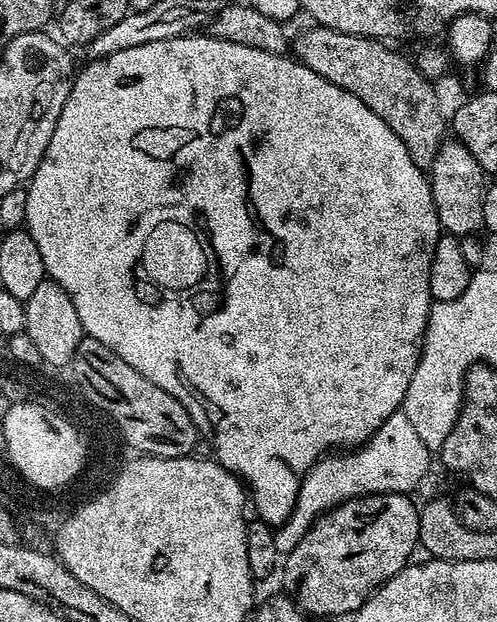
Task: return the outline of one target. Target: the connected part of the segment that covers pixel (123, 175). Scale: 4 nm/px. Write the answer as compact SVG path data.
M190 33L190 34L188 34L188 35L180 35L180 36L179 36L179 37L175 37L175 38L174 38L174 39L164 39L164 40L163 40L163 41L151 41L151 45L134 45L134 47L133 47L133 48L131 48L131 49L123 49L123 50L121 50L121 52L120 52L120 53L111 53L111 57L103 57L103 58L102 58L102 59L89 59L89 60L88 60L88 62L86 62L86 64L87 64L87 65L86 65L86 67L85 67L85 68L83 68L83 69L82 69L82 71L81 71L81 68L80 68L80 70L78 70L78 71L77 71L77 72L76 72L76 75L75 75L75 78L74 78L74 80L73 80L73 88L72 88L72 89L71 89L71 93L70 93L70 94L69 94L69 96L68 96L68 97L67 97L67 105L63 105L63 113L59 113L59 121L55 121L55 133L51 133L51 141L50 141L50 142L49 142L49 144L48 144L48 145L47 145L47 149L46 149L46 150L45 150L45 152L44 152L44 153L43 153L43 157L42 157L42 158L41 158L41 160L40 160L40 161L39 161L39 165L38 165L38 166L37 166L37 168L36 168L36 169L35 169L35 173L34 173L34 174L33 174L33 177L32 177L32 179L30 179L30 180L29 180L29 182L28 182L28 184L27 184L27 217L26 217L26 218L25 218L25 226L24 226L24 230L27 230L27 231L29 231L29 232L30 232L30 233L31 233L31 237L35 237L35 245L39 245L39 254L41 254L41 255L42 255L42 257L43 257L43 265L44 265L44 266L45 266L45 273L46 273L46 276L48 276L48 278L51 278L51 279L53 279L53 280L54 280L54 281L56 281L56 283L57 283L57 284L58 284L58 285L59 285L59 286L61 286L61 288L63 288L63 289L64 289L64 291L65 291L65 292L66 292L66 293L67 293L67 297L71 297L71 302L73 302L73 303L74 303L74 305L75 305L75 313L79 313L79 321L80 321L80 322L81 322L81 330L82 330L82 332L84 332L84 334L85 334L85 335L86 335L86 336L88 336L88 338L91 338L91 339L94 339L94 340L95 340L95 341L99 341L99 342L100 342L100 343L102 343L102 344L103 344L103 345L107 345L107 349L111 349L111 353L115 353L115 354L116 354L116 355L118 355L118 356L119 356L119 357L123 357L123 361L127 361L127 365L131 365L131 369L135 369L135 370L136 370L136 371L138 371L138 372L139 372L139 373L143 373L143 377L147 377L147 381L155 381L155 385L159 385L159 389L163 389L163 390L164 390L164 391L166 391L166 392L167 392L167 393L171 393L171 397L175 397L175 401L179 401L179 405L183 405L183 409L187 409L187 413L188 413L188 414L189 414L189 416L190 416L190 417L191 417L191 421L195 421L195 425L196 425L196 426L197 426L197 430L198 430L198 432L200 432L200 434L201 434L201 435L202 435L202 436L204 436L204 438L205 438L205 435L206 435L206 437L207 437L207 438L209 438L209 439L210 439L210 441L211 441L211 442L213 442L213 451L214 451L214 452L213 452L213 451L212 451L212 454L213 454L213 455L214 455L214 456L215 456L215 458L216 458L216 460L217 460L217 462L218 462L218 463L220 463L220 464L221 464L221 466L223 466L223 467L226 467L226 469L228 469L228 470L229 470L229 471L232 471L232 472L233 472L233 474L234 474L234 475L236 475L236 476L237 476L237 478L238 478L238 479L240 479L240 480L242 480L242 481L243 481L243 483L244 483L244 486L245 486L245 487L246 487L246 488L247 488L247 491L248 491L248 494L249 494L249 495L250 495L250 496L251 496L251 507L252 507L252 510L253 510L253 507L254 507L254 509L255 509L255 510L257 510L257 512L255 512L255 515L256 515L256 518L258 518L258 519L262 519L262 520L263 520L263 522L265 522L265 523L267 523L267 524L269 524L269 526L270 526L270 527L272 527L272 528L274 528L274 529L276 529L276 528L278 528L278 527L281 527L281 526L283 526L283 525L284 525L284 523L285 523L285 522L286 522L286 521L287 521L287 517L291 517L291 513L292 513L292 512L293 512L293 510L294 510L294 509L295 509L295 501L296 501L296 500L297 500L297 494L298 494L298 493L299 493L299 485L300 485L300 484L301 484L301 479L302 479L302 477L304 477L304 475L306 475L306 474L307 474L307 472L308 472L308 471L310 471L310 470L311 470L311 469L312 469L312 467L314 467L314 466L315 466L315 464L316 464L316 463L317 463L317 462L319 462L319 460L321 460L321 458L322 458L322 457L323 457L323 456L324 456L324 455L325 455L325 454L326 454L326 453L329 453L329 452L332 452L332 451L333 451L333 450L334 450L334 449L352 449L352 448L354 448L354 447L359 447L359 446L361 446L361 444L362 444L362 443L365 443L365 442L367 442L367 441L368 441L368 439L369 439L369 438L370 438L370 437L372 437L372 436L373 436L373 434L374 434L374 433L376 433L376 431L377 431L377 430L378 430L378 429L379 429L379 425L383 425L383 421L387 421L387 417L391 417L391 416L392 416L392 415L394 415L394 414L395 414L395 412L396 412L396 411L399 411L399 410L402 410L402 403L403 403L403 401L404 401L404 394L405 394L405 393L407 393L407 387L408 387L408 386L409 386L409 384L410 384L410 382L411 382L411 377L412 377L412 374L413 374L413 372L415 372L415 369L416 369L416 366L417 366L417 365L419 365L419 361L420 361L420 357L421 357L421 349L422 349L422 347L423 347L423 345L424 345L424 335L425 335L425 330L426 330L426 329L427 329L427 327L428 327L428 317L429 317L429 308L430 308L430 304L431 304L431 300L430 300L430 298L429 298L429 278L430 278L430 277L431 277L431 257L432 257L432 256L433 256L433 254L434 254L434 253L435 253L435 245L436 245L436 244L437 244L437 242L438 242L438 241L439 241L439 240L441 240L441 236L442 236L442 234L443 234L443 232L442 232L442 230L441 230L441 222L440 222L440 221L439 221L439 213L438 213L438 212L437 212L437 210L436 210L436 209L435 209L435 201L434 201L434 200L433 200L433 190L431 190L431 188L429 188L429 176L428 176L428 174L426 174L426 172L425 172L425 171L424 171L424 170L423 170L423 168L421 168L421 167L420 167L420 166L419 166L419 165L415 165L415 161L411 161L411 153L407 153L407 145L403 145L403 141L399 141L399 137L395 137L395 133L391 133L391 128L389 128L389 126L388 126L388 125L386 125L386 124L385 124L385 122L384 122L384 121L383 121L383 120L382 120L382 119L380 119L380 118L379 118L379 116L378 116L378 115L376 115L376 113L371 113L371 109L367 109L367 105L363 105L363 101L359 101L359 97L355 97L355 96L354 96L354 95L352 95L352 94L351 94L351 93L347 93L347 89L339 89L339 85L331 85L331 81L327 81L327 80L326 80L326 79L324 79L324 78L323 78L323 77L319 77L319 73L311 73L311 69L307 69L307 65L303 65L303 64L302 64L302 63L301 63L301 62L299 62L299 61L298 61L298 60L297 60L297 59L296 59L296 58L293 58L293 57L290 57L290 56L289 56L289 55L276 55L276 54L275 54L275 53L263 53L263 49L251 49L251 48L250 48L250 47L248 47L248 46L247 46L247 45L235 45L235 44L234 44L234 43L232 43L232 42L231 42L231 41L227 41L227 40L226 40L226 39L215 39L215 38L213 38L213 36L212 36L212 35L210 35L210 34L208 34L208 33Z

